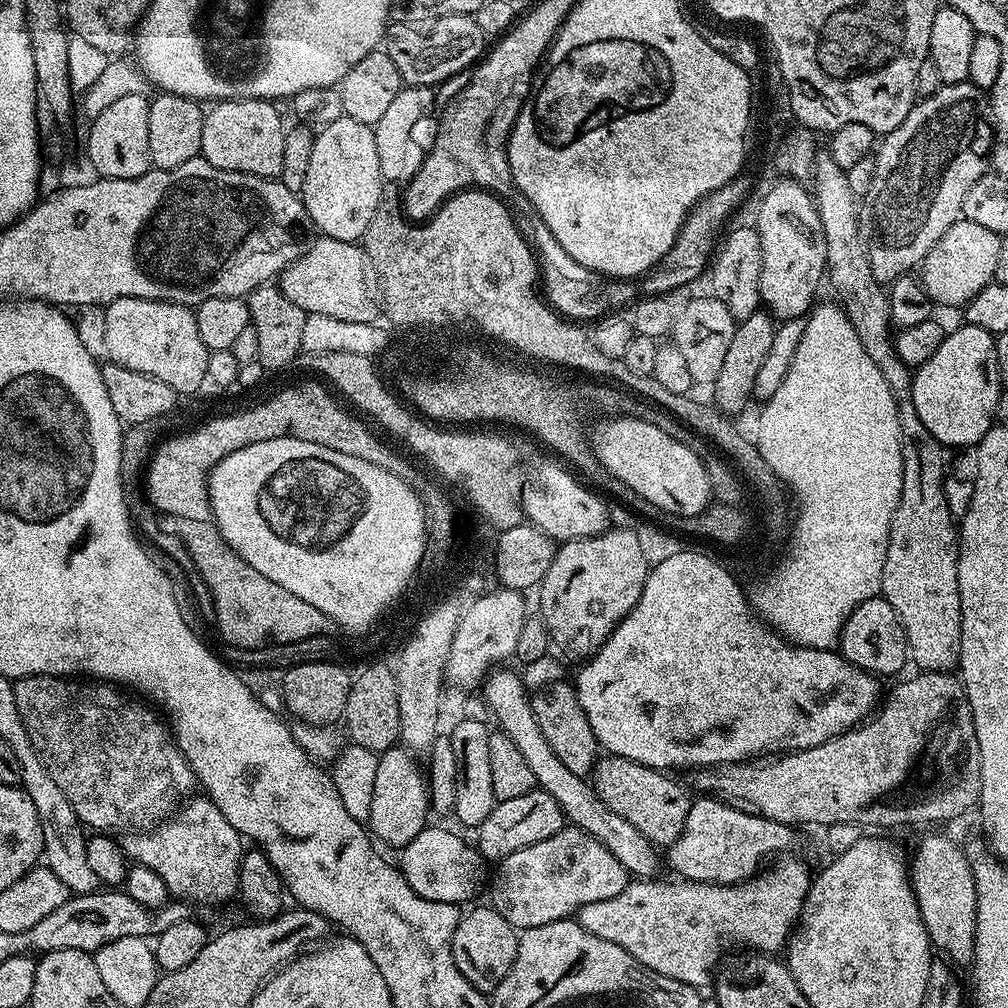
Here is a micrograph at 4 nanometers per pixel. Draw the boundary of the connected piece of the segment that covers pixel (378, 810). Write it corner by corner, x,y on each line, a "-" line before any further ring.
388,748
379,753
379,758
378,771
374,777
374,799
370,802
370,814
366,824
371,835
381,845
389,844
396,850
403,850
429,823
427,788
430,786
426,781
426,772
421,761
419,764
416,761
419,759
407,748

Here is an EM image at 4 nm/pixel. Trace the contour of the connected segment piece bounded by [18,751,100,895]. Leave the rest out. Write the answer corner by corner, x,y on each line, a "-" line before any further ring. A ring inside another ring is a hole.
33,752
28,760
18,760
22,767
22,784
24,792
34,802
34,810
38,813
42,825
43,848
42,853
45,865
52,873
57,874
62,882
66,883
71,893
80,895
86,892
95,891
99,887
99,880
96,879
86,859
87,835
79,818
74,814
74,808
66,794
59,789
58,784
50,777
46,770
41,756

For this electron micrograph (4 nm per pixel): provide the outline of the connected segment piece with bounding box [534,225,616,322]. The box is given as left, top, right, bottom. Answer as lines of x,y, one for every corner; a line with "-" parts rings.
539,225
537,229
534,244
539,255
543,257
540,264
541,281
549,304
562,316
578,322
600,320
609,315
608,304
616,300
616,288
612,288
612,278
593,274
578,262
555,264
554,262
562,262
562,256
566,255
566,250
561,248
561,244
557,242
548,227

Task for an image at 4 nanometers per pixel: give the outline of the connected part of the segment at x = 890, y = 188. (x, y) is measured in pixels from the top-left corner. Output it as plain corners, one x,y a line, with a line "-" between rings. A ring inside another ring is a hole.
970,82
940,84
937,89
925,100
924,97
917,99
903,122
879,141
874,156
874,182
870,182
870,190
862,197
858,208
861,241
869,258
870,270
876,281
885,286
911,273
936,245
938,238
961,219
970,186
988,172
994,133
985,89

